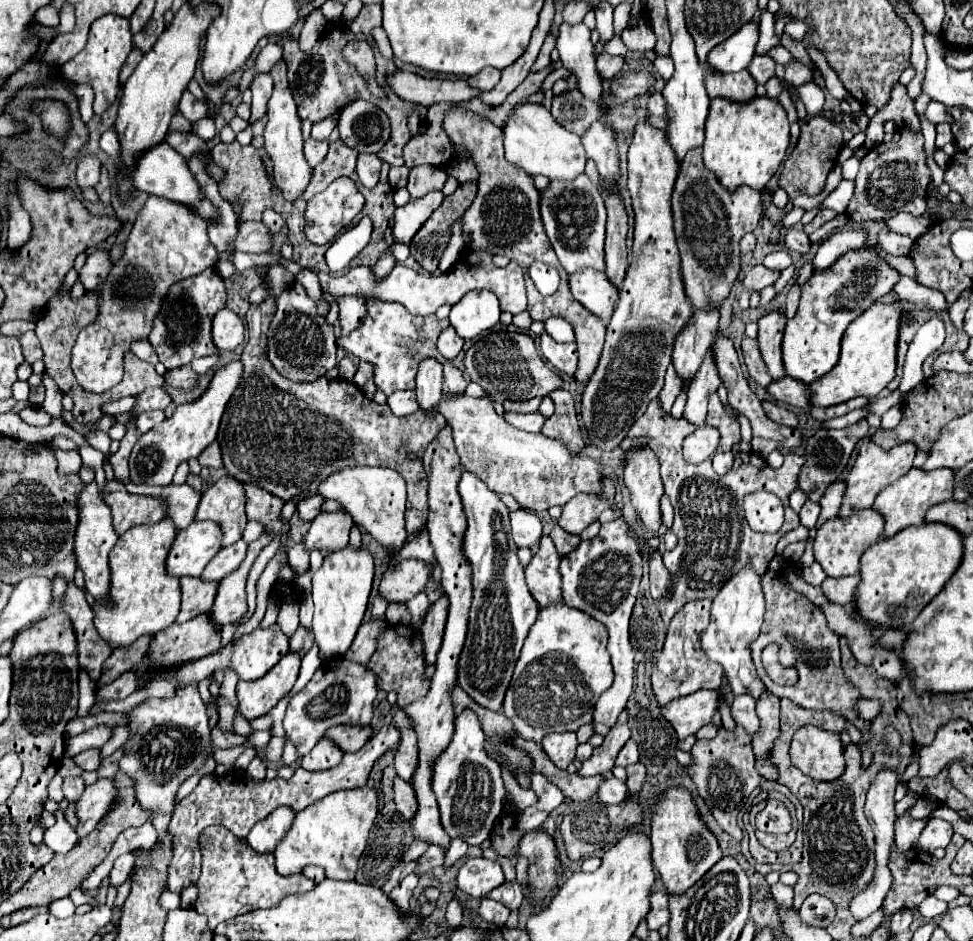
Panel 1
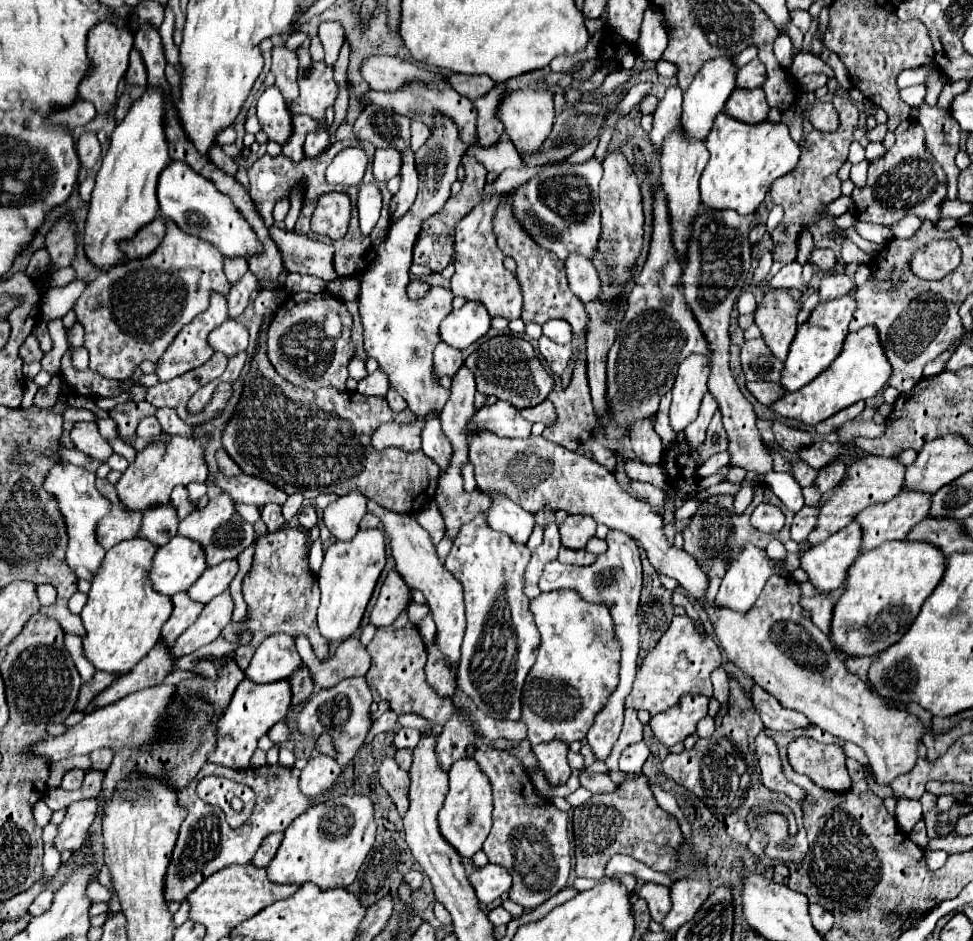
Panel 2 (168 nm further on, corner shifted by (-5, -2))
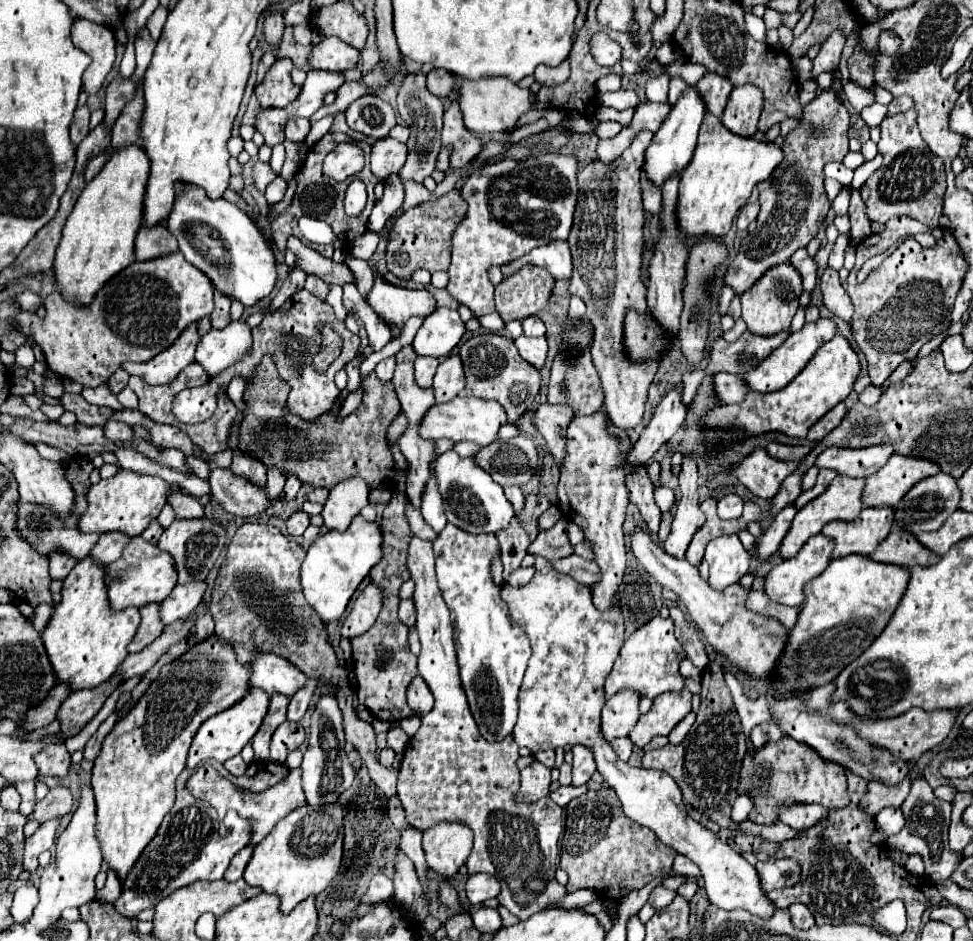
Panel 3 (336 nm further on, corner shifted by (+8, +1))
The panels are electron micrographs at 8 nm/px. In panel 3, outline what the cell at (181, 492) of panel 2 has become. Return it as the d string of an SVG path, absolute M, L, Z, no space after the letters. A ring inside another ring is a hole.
M154 519L148 527L146 527L146 531L142 533L142 537L146 539L146 541L150 541L150 543L156 543L158 539L160 539L160 535L162 535L162 527L160 527L160 523L158 523L158 519Z

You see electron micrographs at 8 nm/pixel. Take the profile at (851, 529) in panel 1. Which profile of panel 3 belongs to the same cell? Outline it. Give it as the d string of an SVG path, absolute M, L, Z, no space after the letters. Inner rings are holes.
M822 533L810 537L804 547L790 559L784 559L780 565L776 565L768 575L766 575L766 593L772 601L778 601L778 603L784 603L784 605L802 605L804 599L806 599L806 593L804 593L804 587L810 579L818 577L824 567L828 567L830 563L830 553L834 549L834 539L832 537L826 537Z

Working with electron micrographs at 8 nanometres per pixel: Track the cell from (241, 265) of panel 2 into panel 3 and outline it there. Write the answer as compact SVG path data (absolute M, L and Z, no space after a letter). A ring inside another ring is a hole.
M216 289L214 291L214 303L216 303L216 307L212 311L212 327L222 329L224 325L230 323L230 303L232 303L232 299Z

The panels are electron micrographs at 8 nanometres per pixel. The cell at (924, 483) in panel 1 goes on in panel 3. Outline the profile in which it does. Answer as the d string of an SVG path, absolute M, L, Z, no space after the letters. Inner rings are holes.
M866 507L858 519L852 521L830 521L822 533L836 539L832 559L840 559L852 553L872 555L876 547L892 531L896 509L886 507Z

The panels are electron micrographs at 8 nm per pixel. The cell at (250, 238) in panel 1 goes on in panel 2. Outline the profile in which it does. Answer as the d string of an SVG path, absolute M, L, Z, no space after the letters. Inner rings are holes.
M271 226L269 232L271 232L271 238L277 242L277 248L283 256L283 264L289 272L317 276L325 282L331 282L337 278L337 272L333 268L335 248L331 244L311 240L305 234L281 230L277 226Z

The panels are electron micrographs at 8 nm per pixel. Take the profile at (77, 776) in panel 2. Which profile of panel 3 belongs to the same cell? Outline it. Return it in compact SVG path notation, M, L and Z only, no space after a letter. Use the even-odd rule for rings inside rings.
M52 743L50 747L42 749L34 757L42 775L50 775L56 779L64 779L70 769L70 753L66 751L64 743Z

